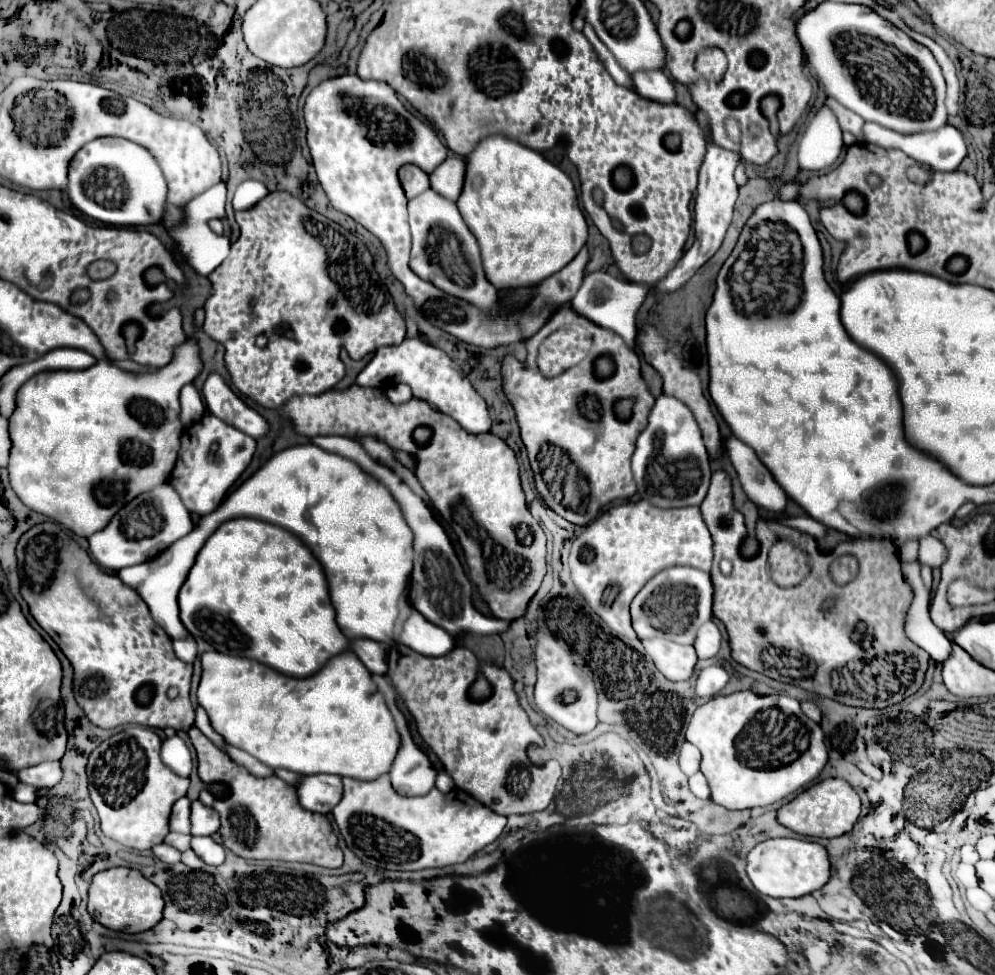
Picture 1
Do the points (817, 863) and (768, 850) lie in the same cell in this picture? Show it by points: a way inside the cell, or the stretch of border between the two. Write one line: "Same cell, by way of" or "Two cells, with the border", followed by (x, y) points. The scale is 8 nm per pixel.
Same cell, by way of (793, 854)

